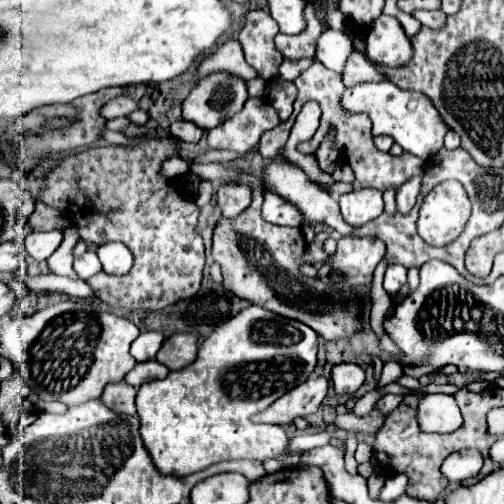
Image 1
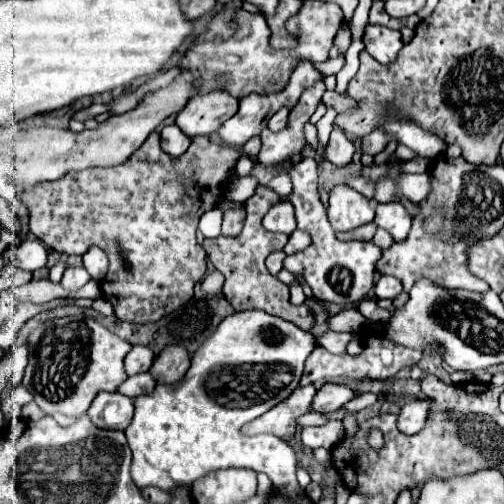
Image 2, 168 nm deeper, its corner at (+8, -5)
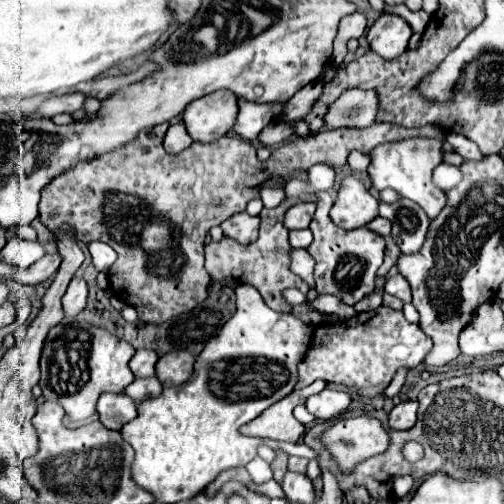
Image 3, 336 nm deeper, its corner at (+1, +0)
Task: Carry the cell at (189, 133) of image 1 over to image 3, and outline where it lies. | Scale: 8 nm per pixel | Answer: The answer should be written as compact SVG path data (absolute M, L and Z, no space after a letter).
M171 124L169 126L169 130L167 130L167 134L165 134L165 150L169 152L169 154L179 154L179 152L183 152L185 148L189 148L191 146L191 136L187 134L187 128L185 128L185 124Z

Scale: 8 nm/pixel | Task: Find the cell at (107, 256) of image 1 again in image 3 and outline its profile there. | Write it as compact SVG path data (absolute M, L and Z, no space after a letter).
M91 242L89 252L93 256L93 266L99 272L107 272L111 268L111 264L117 260L115 250L109 244L103 244L103 242Z

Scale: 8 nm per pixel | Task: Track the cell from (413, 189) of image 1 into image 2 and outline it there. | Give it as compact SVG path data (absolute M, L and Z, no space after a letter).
M382 203L376 205L376 219L374 223L390 231L394 241L402 241L410 231L410 213L400 203Z

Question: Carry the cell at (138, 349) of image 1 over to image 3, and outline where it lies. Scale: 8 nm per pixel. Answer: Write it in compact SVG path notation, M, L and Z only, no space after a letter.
M137 350L137 354L131 358L129 368L135 374L135 378L147 378L155 376L155 364L157 364L157 354L153 350Z

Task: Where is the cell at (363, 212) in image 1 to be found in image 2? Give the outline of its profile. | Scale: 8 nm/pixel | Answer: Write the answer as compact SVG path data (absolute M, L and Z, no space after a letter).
M336 185L330 193L328 221L334 231L350 231L374 221L374 203L348 185Z

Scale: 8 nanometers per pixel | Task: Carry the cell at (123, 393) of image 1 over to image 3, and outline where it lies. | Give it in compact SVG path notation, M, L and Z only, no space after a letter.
M103 394L97 404L99 420L109 430L121 430L123 424L137 416L137 406L127 394Z

